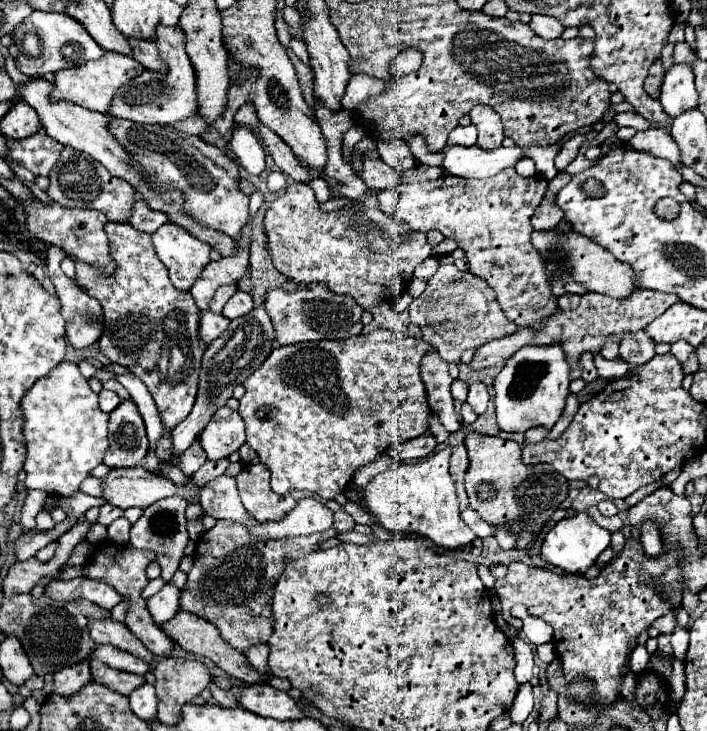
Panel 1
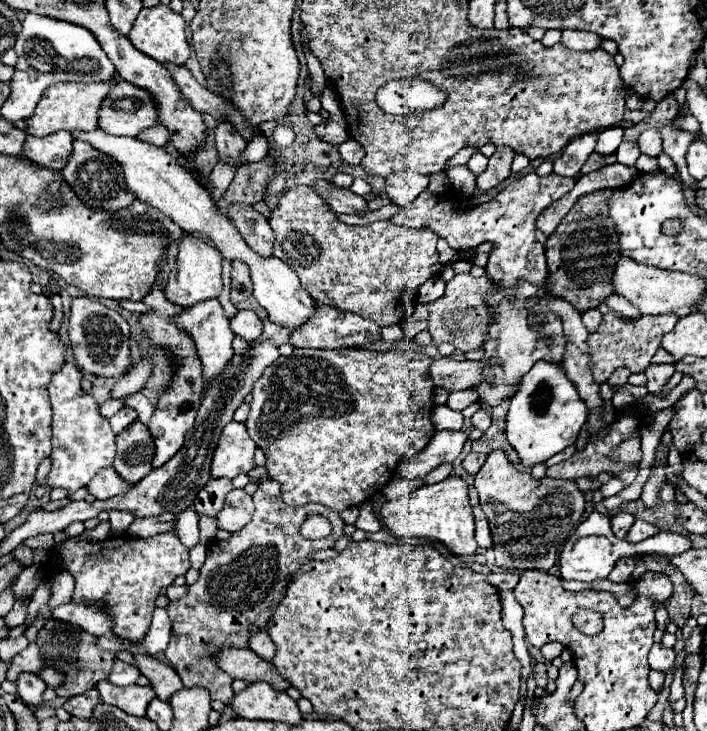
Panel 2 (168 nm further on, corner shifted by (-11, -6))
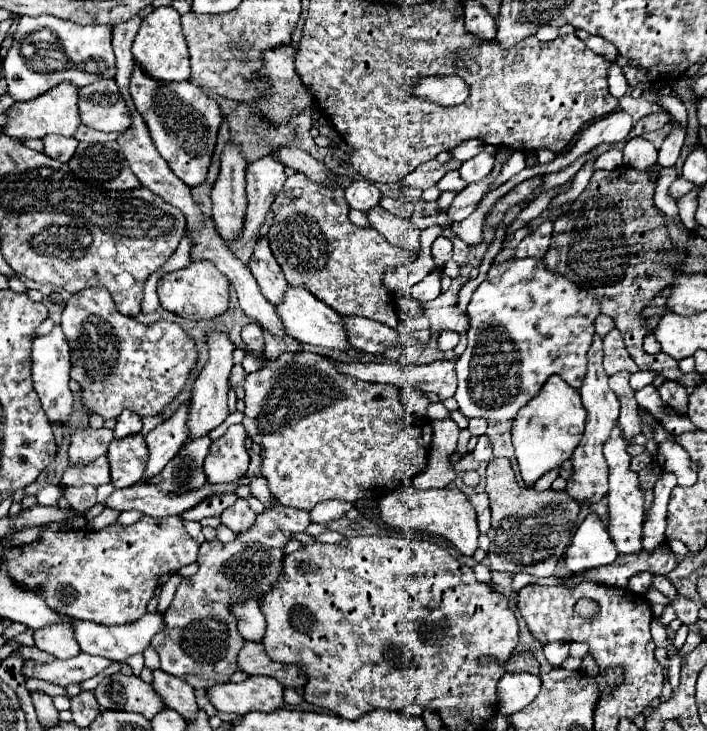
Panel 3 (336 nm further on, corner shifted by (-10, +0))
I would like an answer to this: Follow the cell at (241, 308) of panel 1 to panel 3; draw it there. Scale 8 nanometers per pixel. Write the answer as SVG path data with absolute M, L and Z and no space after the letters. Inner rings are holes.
M250 322L250 324L246 324L244 328L242 328L242 340L244 340L244 344L250 348L250 352L252 354L256 354L256 356L264 356L262 352L264 352L264 334L262 334L264 330L262 330L262 326L258 326L258 322Z

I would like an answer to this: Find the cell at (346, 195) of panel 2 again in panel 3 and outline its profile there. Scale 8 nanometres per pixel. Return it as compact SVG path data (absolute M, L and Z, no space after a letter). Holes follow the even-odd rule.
M372 206L364 214L368 216L370 226L376 228L388 242L402 246L404 250L408 250L412 254L420 250L420 242L418 242L420 230L412 222L386 212L382 206Z

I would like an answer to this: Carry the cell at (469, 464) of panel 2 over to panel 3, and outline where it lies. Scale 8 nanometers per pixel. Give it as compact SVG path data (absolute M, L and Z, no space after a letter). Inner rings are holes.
M486 436L478 438L478 444L476 444L474 452L472 452L472 458L476 462L488 462L488 460L492 460L492 446L490 446L490 440Z

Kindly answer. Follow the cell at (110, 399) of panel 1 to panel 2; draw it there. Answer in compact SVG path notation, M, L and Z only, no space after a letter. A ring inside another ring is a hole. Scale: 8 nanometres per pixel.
M125 406L125 408L121 408L121 410L111 418L111 428L113 428L115 434L119 434L119 432L123 432L129 424L133 424L135 420L137 420L137 412L135 412L133 408Z

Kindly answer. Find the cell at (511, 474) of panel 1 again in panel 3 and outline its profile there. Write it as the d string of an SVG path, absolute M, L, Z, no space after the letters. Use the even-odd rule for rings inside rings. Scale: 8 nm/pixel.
M492 458L486 468L486 488L490 498L492 526L488 530L488 560L492 570L528 572L540 578L554 576L558 560L570 544L580 504L566 490L538 492L534 486L520 486L508 458Z

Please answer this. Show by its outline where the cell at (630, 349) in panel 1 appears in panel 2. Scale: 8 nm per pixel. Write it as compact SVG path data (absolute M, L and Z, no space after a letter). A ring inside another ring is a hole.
M651 364L645 372L649 378L649 382L647 382L649 394L655 394L655 396L661 394L665 390L665 384L673 376L673 372L675 372L673 364Z

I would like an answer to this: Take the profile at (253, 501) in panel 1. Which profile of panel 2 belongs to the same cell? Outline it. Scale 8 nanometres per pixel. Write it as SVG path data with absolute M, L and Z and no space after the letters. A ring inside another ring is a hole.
M267 480L267 482L259 484L259 488L253 496L253 502L255 502L253 520L243 530L239 530L237 534L231 534L229 540L211 542L207 546L207 560L201 566L199 580L195 584L187 586L187 594L183 598L179 598L175 602L169 602L169 606L167 606L169 618L171 618L171 624L173 624L171 640L169 640L169 646L165 650L165 656L167 656L169 664L175 668L175 672L183 680L185 688L203 686L205 690L209 690L213 700L221 700L223 704L231 702L231 698L235 696L233 688L231 688L233 678L229 674L223 674L223 670L215 664L215 656L223 648L229 648L229 646L235 646L235 648L245 646L247 648L251 632L265 630L265 626L271 618L271 612L277 608L279 600L285 596L285 588L287 588L291 576L307 560L307 554L315 552L315 550L331 548L335 544L335 540L343 534L343 526L345 526L341 516L337 512L331 512L329 508L323 508L323 504L307 504L307 506L301 506L301 508L291 508L291 506L283 504L279 484L275 484L275 480ZM315 514L325 516L331 522L333 532L327 538L321 538L321 540L307 540L307 538L301 536L299 528L301 528L301 524L305 522L307 516L315 516Z

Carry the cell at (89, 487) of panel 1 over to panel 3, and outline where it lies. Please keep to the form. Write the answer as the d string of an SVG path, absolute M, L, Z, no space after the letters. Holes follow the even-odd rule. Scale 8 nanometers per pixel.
M93 486L64 488L64 496L66 496L68 504L80 514L84 514L96 504L96 488Z

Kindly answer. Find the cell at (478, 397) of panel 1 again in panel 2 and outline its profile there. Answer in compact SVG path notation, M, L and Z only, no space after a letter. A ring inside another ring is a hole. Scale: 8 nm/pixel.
M481 408L481 410L477 410L477 412L473 414L471 422L473 422L473 428L477 428L477 430L485 432L485 430L491 426L491 416Z

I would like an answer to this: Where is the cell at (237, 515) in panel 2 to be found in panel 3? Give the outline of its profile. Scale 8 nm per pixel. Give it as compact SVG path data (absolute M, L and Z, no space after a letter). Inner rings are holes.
M238 498L230 508L226 508L220 516L222 520L222 526L234 530L234 532L242 532L242 530L248 530L254 520L256 520L256 512L250 510L246 498Z

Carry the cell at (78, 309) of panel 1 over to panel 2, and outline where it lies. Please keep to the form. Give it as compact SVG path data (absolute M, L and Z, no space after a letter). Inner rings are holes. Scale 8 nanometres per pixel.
M75 298L69 314L69 346L73 348L73 356L77 366L95 376L119 378L131 366L131 350L129 350L129 324L127 320L113 308L91 300L91 298Z

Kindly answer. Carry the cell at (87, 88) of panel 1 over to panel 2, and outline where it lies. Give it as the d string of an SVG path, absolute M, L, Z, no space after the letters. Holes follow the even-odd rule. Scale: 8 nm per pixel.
M117 80L111 82L93 82L93 84L79 84L79 82L59 82L53 84L51 88L45 90L41 102L37 104L35 112L25 120L27 124L27 134L31 136L49 136L59 130L75 132L75 130L95 130L97 128L97 114L99 114L99 104L103 102L103 96L111 90L111 86Z

